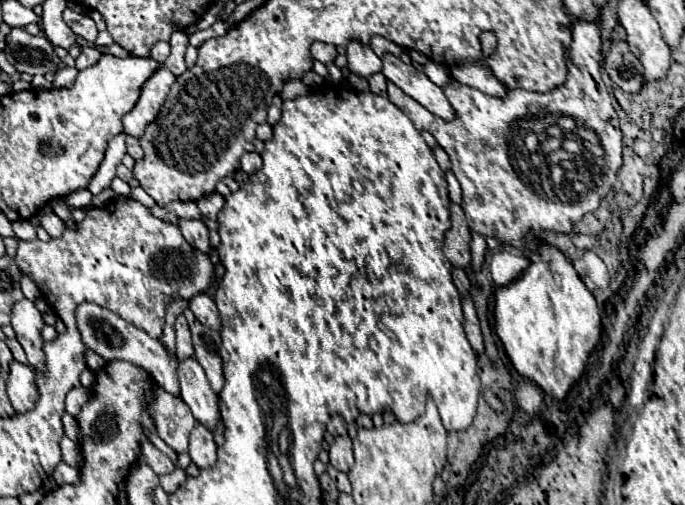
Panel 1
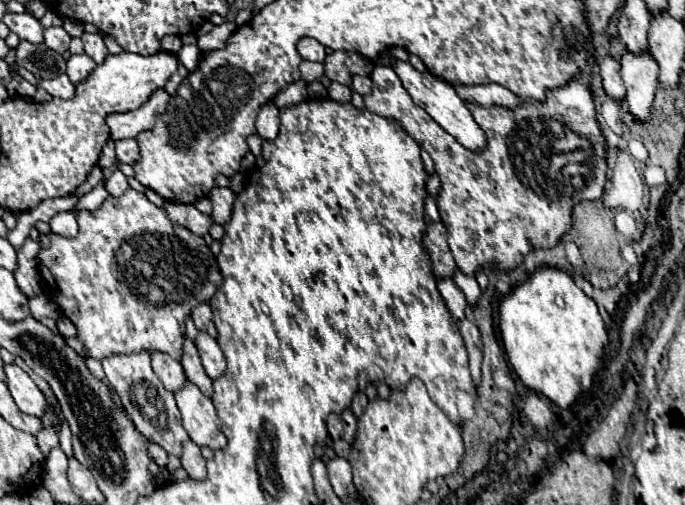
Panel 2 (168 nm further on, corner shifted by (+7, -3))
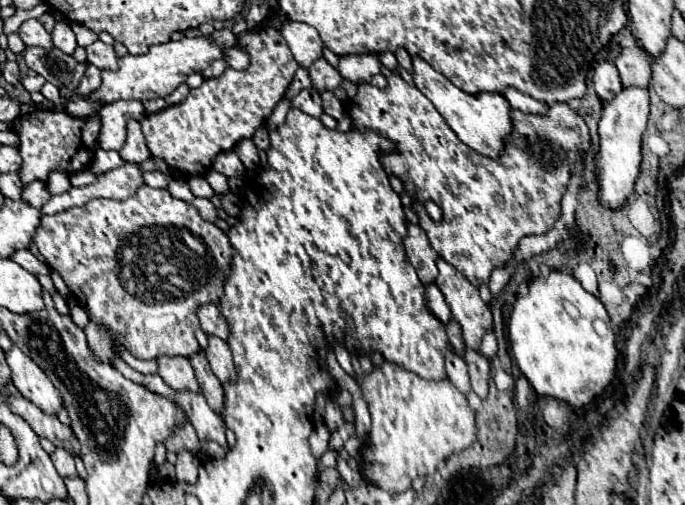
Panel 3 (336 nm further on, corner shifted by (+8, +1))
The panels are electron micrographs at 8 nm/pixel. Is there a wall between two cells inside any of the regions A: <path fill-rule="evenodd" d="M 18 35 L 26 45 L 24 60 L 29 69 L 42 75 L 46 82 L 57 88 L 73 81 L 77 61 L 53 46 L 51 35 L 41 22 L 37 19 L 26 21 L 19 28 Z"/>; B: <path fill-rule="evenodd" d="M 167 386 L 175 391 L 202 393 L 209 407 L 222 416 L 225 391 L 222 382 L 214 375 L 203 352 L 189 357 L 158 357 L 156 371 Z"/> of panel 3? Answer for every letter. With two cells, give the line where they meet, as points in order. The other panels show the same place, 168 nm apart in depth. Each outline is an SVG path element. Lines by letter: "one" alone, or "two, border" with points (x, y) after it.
A: two, border (54, 46), (48, 49), (40, 46), (26, 47)
B: two, border (188, 357), (198, 381), (199, 389), (202, 392)

